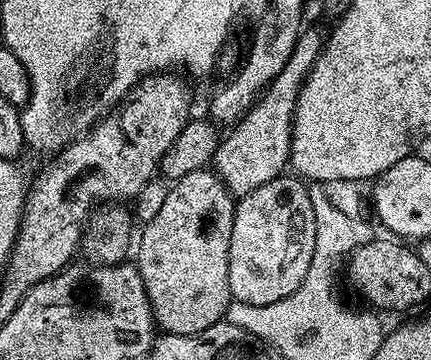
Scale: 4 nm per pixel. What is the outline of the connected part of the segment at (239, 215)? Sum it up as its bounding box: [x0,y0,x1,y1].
[229,173,315,305]

